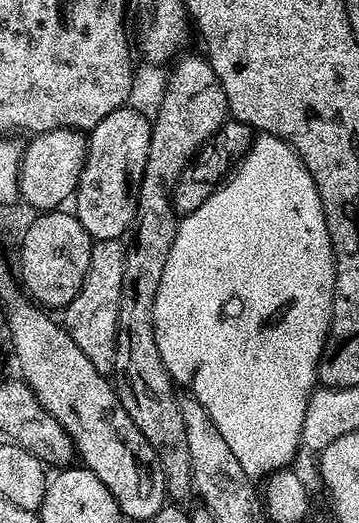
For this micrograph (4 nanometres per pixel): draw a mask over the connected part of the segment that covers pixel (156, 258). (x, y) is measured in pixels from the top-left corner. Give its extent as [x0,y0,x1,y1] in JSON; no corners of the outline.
[115,53,229,500]

